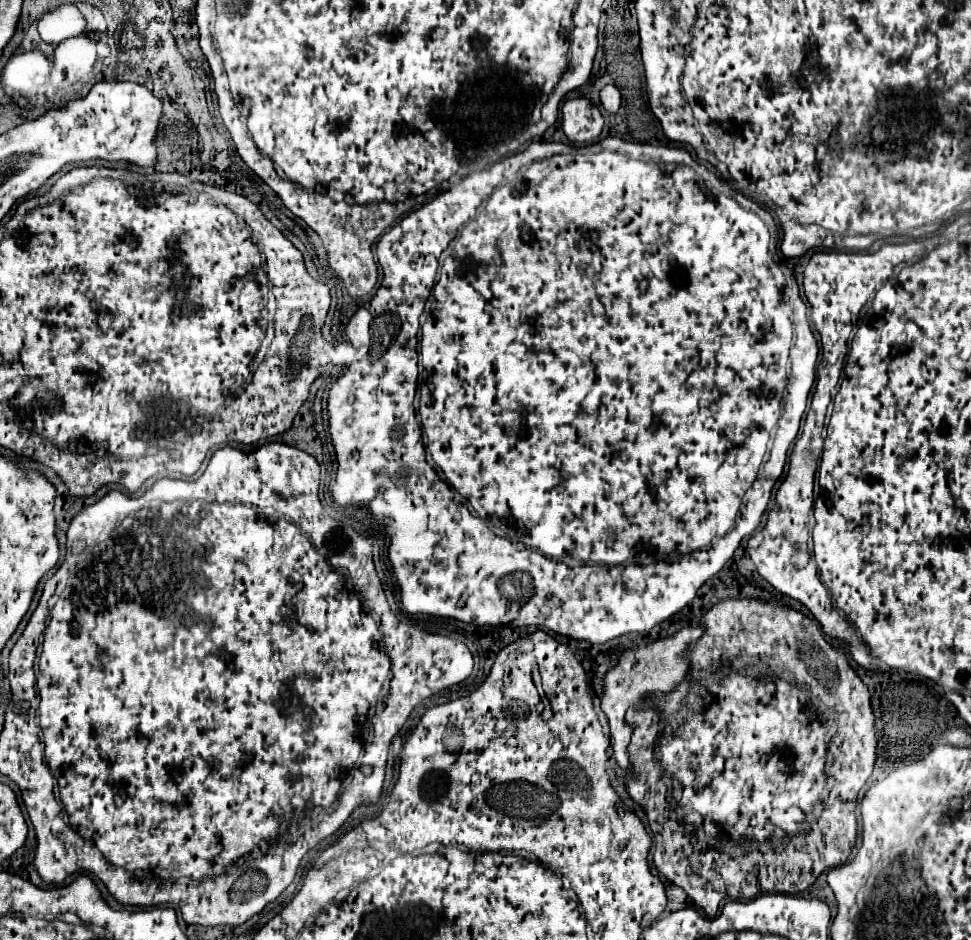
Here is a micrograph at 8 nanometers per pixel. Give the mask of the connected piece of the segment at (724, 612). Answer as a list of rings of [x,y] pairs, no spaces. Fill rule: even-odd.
[[[730,599],[714,605],[704,615],[704,623],[706,623],[706,635],[696,645],[690,647],[692,667],[686,681],[676,689],[676,693],[656,695],[646,703],[646,709],[642,711],[630,709],[626,713],[626,719],[634,725],[634,735],[628,745],[628,755],[634,767],[628,773],[626,783],[628,783],[630,797],[646,811],[652,837],[654,837],[654,847],[656,847],[654,849],[656,869],[664,873],[672,883],[682,887],[688,893],[688,897],[708,917],[714,917],[724,899],[738,899],[738,897],[752,899],[762,893],[796,895],[800,891],[807,890],[824,869],[846,863],[857,840],[858,823],[855,809],[859,791],[866,783],[866,779],[872,775],[874,761],[876,761],[876,731],[874,731],[874,713],[870,707],[868,687],[866,689],[862,687],[862,693],[858,691],[862,679],[852,671],[842,651],[834,649],[826,641],[816,621],[808,619],[800,611],[786,609],[776,603],[764,603],[754,599]],[[816,659],[828,659],[828,675],[850,675],[850,683],[854,683],[850,697],[844,697],[844,693],[848,695],[848,691],[840,691],[838,705],[830,703],[828,709],[824,707],[822,699],[816,699]]]

